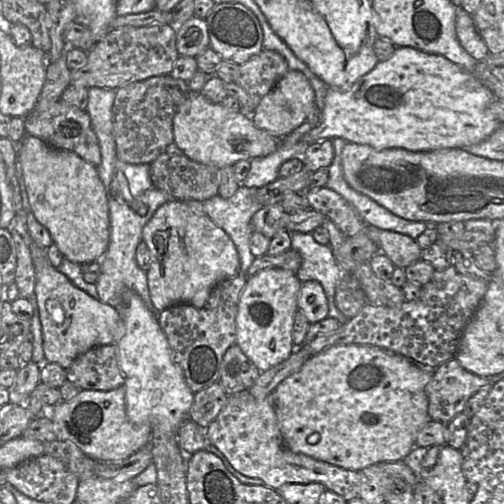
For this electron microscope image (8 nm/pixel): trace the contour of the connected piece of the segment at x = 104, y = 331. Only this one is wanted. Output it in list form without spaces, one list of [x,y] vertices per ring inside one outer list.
[[[34,241],[30,244],[45,359],[67,370],[79,355],[91,348],[116,345],[125,334],[125,325],[121,315],[113,306],[94,299],[77,288],[64,274],[51,265],[46,251],[43,253],[42,249]]]

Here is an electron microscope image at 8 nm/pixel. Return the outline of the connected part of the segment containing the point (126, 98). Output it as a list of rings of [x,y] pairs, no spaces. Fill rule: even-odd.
[[[154,76],[117,89],[113,104],[113,137],[118,160],[129,164],[150,164],[173,143],[173,117],[176,105],[164,85],[165,76]]]

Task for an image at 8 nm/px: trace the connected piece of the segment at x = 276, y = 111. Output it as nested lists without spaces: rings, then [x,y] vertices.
[[[289,69],[261,99],[251,116],[251,120],[257,128],[277,137],[285,137],[306,121],[314,100],[315,93],[306,76],[302,72]]]

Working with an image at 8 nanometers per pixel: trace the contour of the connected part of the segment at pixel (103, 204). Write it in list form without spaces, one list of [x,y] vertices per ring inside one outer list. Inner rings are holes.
[[[25,135],[17,145],[17,161],[37,221],[47,228],[65,259],[78,264],[97,262],[110,241],[108,199],[97,167],[74,152],[49,146],[39,137]]]

